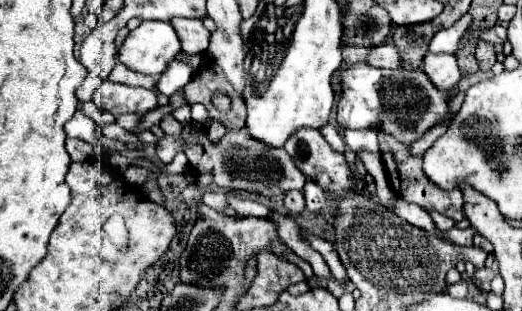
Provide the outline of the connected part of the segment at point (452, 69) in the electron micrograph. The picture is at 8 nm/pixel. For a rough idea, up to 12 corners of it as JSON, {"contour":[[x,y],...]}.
{"contour":[[454,54],[424,56],[422,70],[442,90],[462,78]]}

